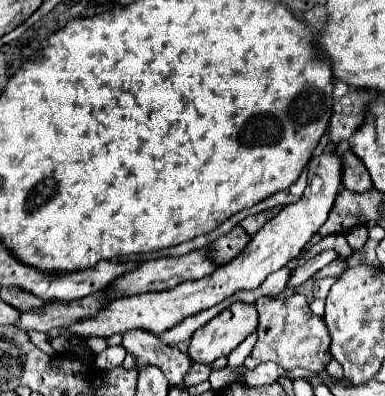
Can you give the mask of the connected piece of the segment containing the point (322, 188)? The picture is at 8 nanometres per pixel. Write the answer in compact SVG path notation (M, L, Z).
M334 150L318 158L312 158L308 164L308 188L304 190L302 198L294 204L284 206L270 222L266 222L264 228L252 236L252 242L246 246L246 252L238 254L234 262L226 266L218 266L214 274L204 276L200 280L182 282L178 284L178 288L116 298L98 316L74 324L70 332L82 338L92 338L92 336L106 338L110 334L122 334L130 328L142 328L142 330L160 334L166 328L172 328L174 324L178 324L178 320L192 316L196 312L202 312L206 308L212 308L238 290L258 288L270 272L276 272L278 268L282 268L286 262L294 260L302 252L306 242L326 222L340 188L342 188L342 156Z

